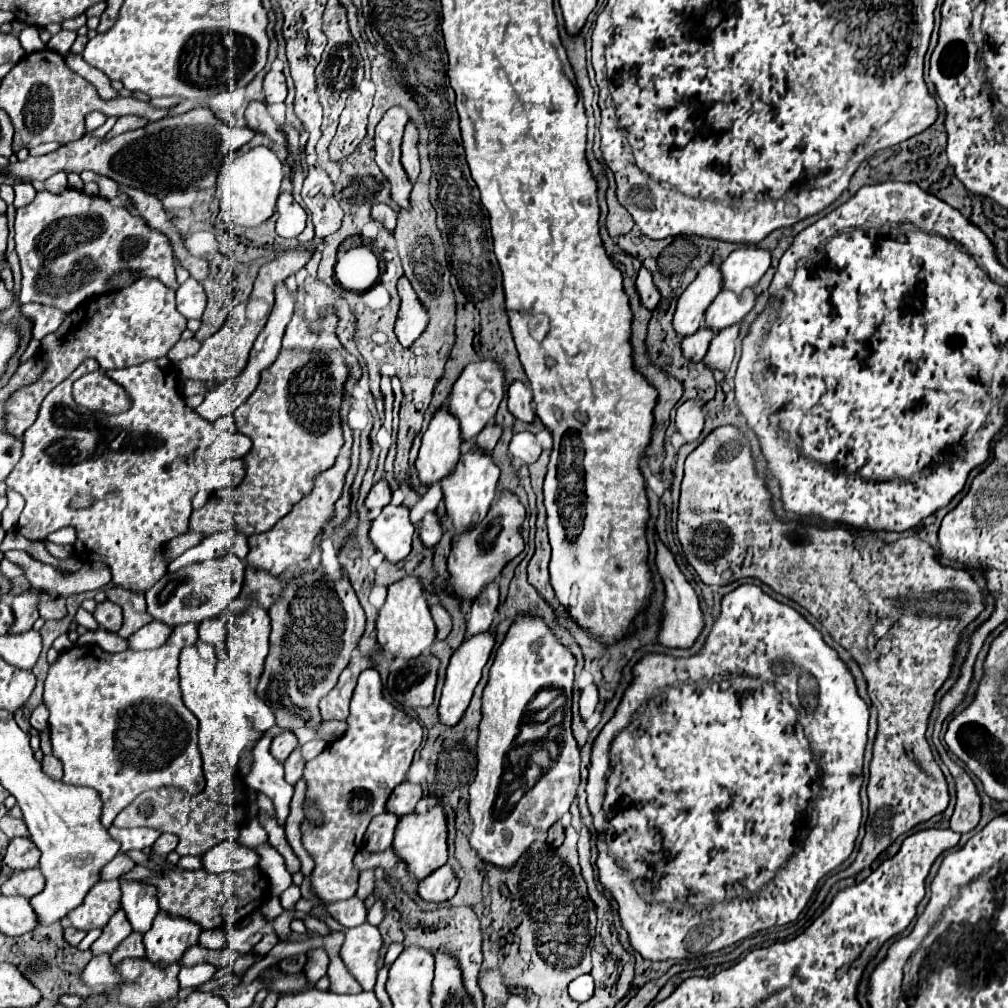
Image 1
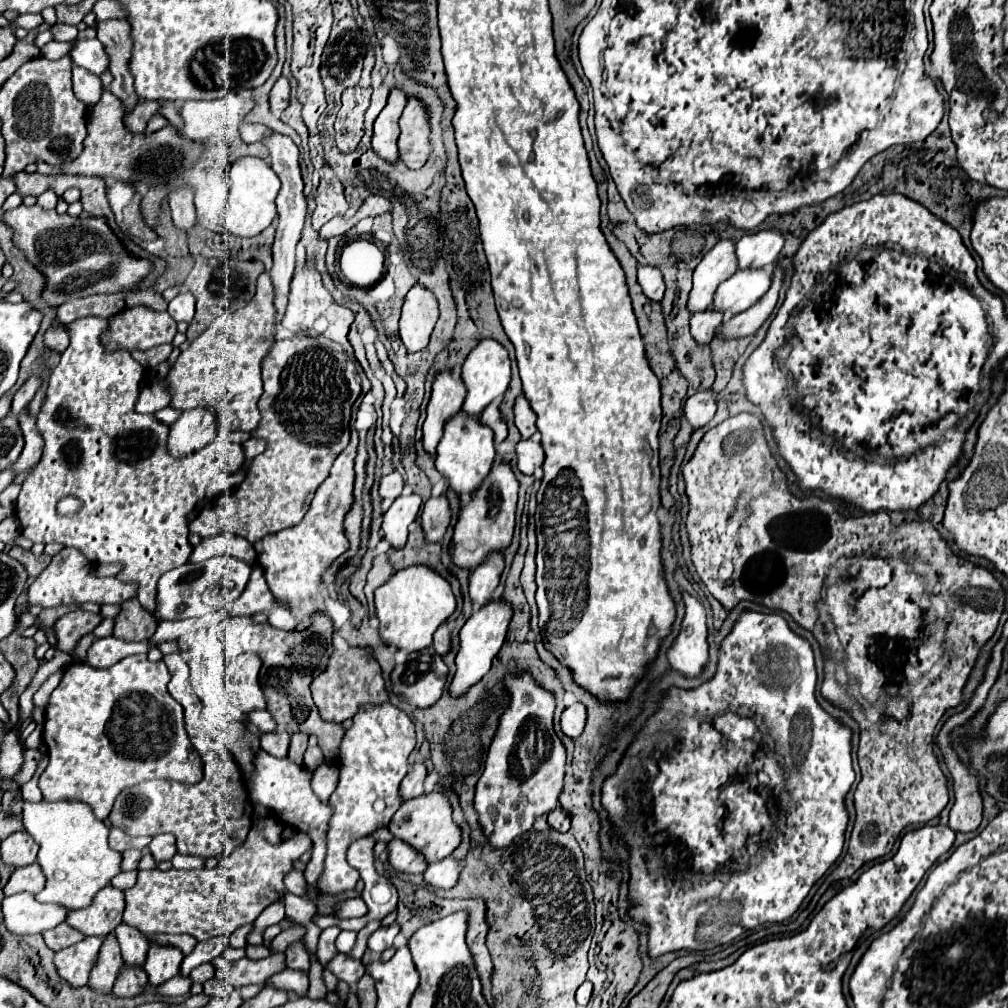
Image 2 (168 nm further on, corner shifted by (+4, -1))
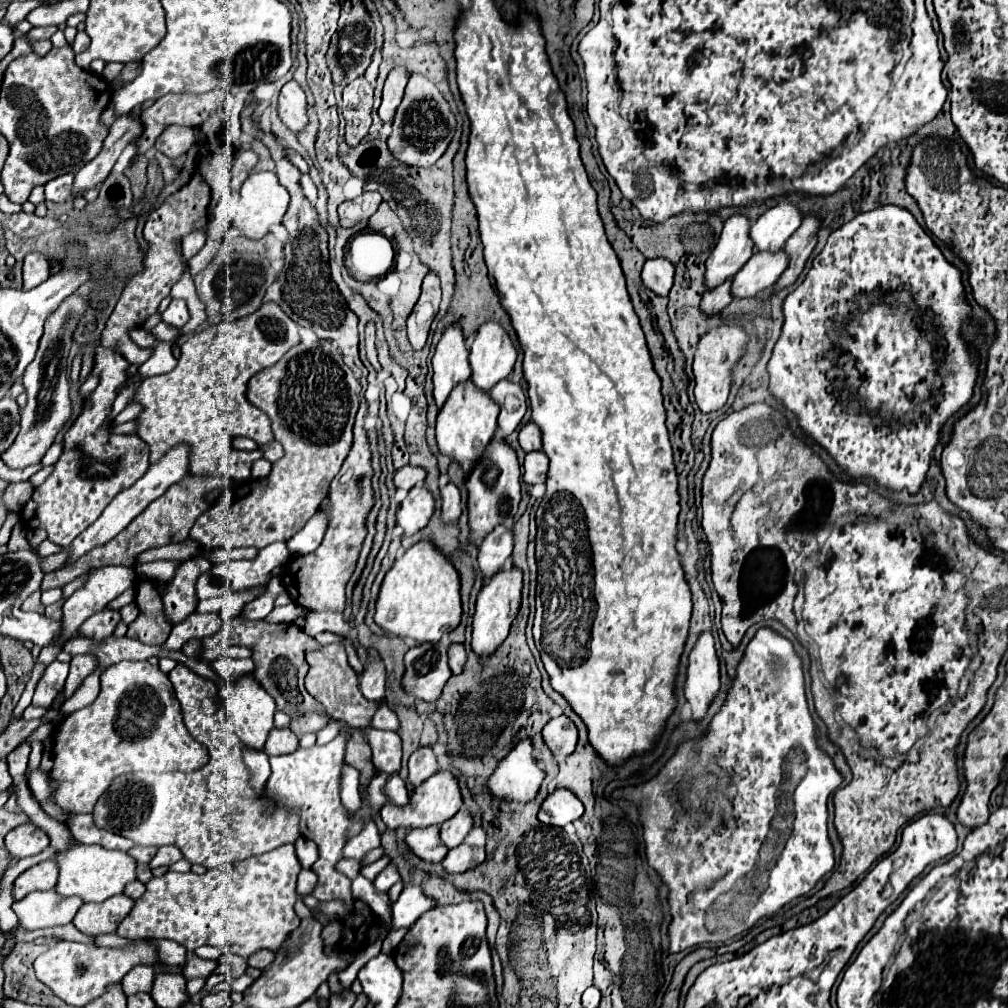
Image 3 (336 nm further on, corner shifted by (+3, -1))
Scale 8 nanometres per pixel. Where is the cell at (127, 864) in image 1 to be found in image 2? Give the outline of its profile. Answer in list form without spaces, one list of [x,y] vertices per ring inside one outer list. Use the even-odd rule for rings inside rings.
[[[136,849],[124,851],[124,853],[122,853],[122,869],[124,869],[124,871],[136,869],[138,863],[140,863],[140,859],[142,859],[142,851],[136,851]]]

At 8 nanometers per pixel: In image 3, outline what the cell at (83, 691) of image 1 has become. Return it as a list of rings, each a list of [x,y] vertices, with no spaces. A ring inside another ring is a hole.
[[[119,661],[111,665],[101,675],[99,697],[91,705],[63,717],[53,735],[53,743],[53,769],[49,777],[57,783],[57,787],[51,793],[51,801],[57,807],[73,813],[93,813],[99,797],[111,787],[113,779],[123,773],[143,769],[153,773],[193,773],[207,763],[207,749],[189,735],[183,723],[181,705],[173,695],[173,685],[167,673],[149,661]]]

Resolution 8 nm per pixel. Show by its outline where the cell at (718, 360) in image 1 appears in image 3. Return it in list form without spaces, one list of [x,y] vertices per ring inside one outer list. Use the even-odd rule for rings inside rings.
[[[805,217],[801,227],[793,233],[793,237],[789,237],[789,241],[783,247],[785,253],[789,253],[789,267],[783,271],[783,275],[775,283],[773,291],[789,287],[797,281],[797,277],[803,271],[811,251],[817,245],[817,229],[819,229],[819,219],[817,217]]]

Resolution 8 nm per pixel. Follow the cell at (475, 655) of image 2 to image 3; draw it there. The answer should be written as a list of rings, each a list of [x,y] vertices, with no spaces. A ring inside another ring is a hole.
[[[503,569],[499,571],[495,577],[491,577],[481,593],[477,595],[477,603],[475,603],[475,615],[473,615],[473,639],[471,639],[471,649],[477,657],[487,657],[493,653],[493,649],[497,649],[509,633],[511,621],[515,619],[517,611],[519,611],[519,601],[521,601],[521,583],[523,583],[523,575],[519,569]]]

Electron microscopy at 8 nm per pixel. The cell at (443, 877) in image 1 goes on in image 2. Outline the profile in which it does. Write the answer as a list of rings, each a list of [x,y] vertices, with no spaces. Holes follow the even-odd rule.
[[[450,855],[450,857],[442,859],[442,861],[430,863],[426,873],[424,873],[424,879],[426,879],[428,885],[448,889],[448,887],[456,885],[460,871],[462,871],[462,863]]]

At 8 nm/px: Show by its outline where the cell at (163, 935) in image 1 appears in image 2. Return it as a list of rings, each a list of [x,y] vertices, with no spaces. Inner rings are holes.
[[[152,945],[148,949],[148,959],[146,959],[146,965],[144,965],[144,971],[148,975],[148,983],[152,987],[158,987],[164,981],[180,975],[182,959],[184,959],[184,955],[174,947]]]

